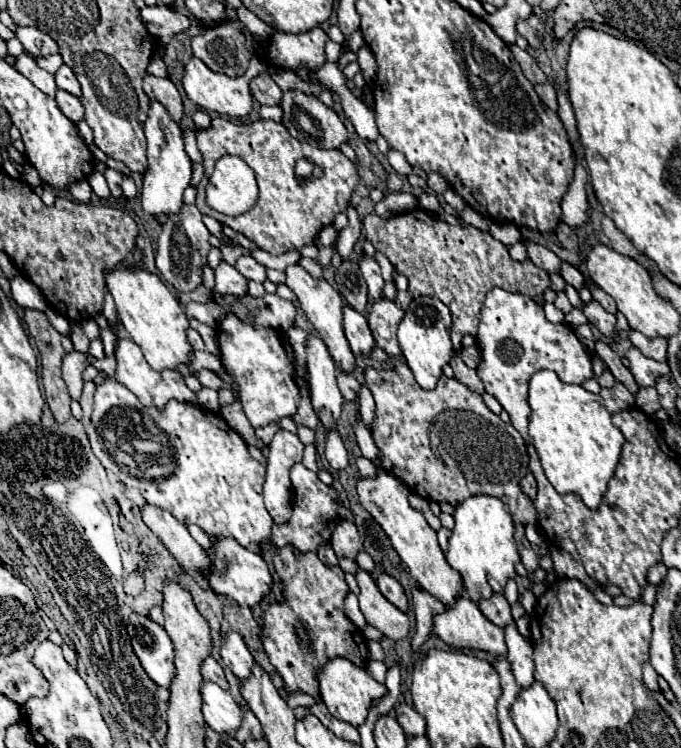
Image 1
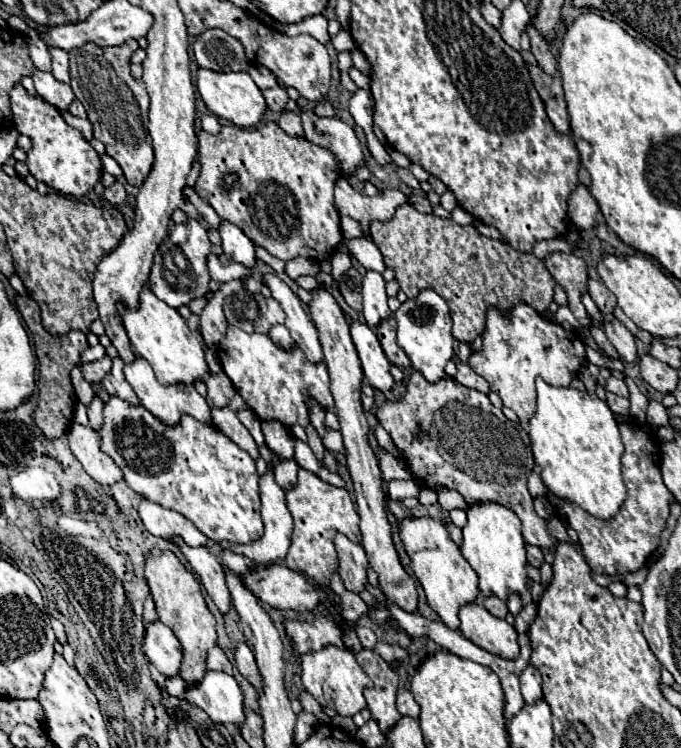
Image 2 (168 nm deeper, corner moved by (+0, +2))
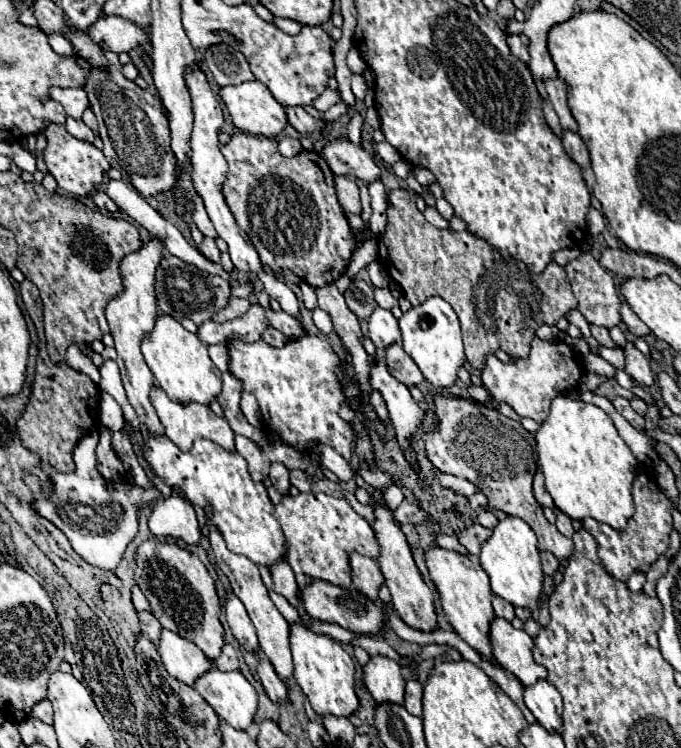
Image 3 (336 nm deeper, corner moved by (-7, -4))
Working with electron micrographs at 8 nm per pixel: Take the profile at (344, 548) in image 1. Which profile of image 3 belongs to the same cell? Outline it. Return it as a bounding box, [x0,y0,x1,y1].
[349,552,385,598]

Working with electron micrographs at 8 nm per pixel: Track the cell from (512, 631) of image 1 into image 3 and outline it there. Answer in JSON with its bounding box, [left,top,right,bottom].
[525,680,561,732]

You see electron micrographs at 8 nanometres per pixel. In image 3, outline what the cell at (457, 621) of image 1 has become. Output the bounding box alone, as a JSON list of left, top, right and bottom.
[489,618,547,686]

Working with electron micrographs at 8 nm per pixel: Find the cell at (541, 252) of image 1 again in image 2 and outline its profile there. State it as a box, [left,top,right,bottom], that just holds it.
[544,252,592,326]

